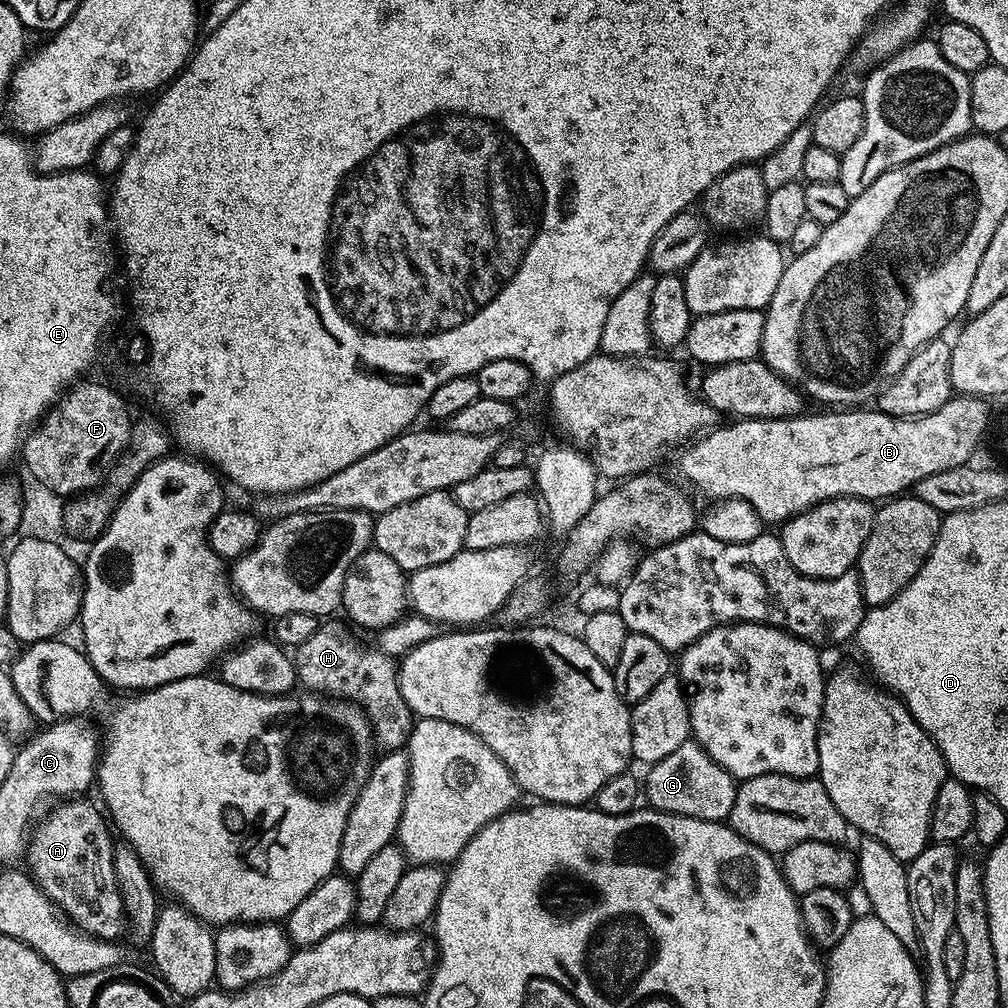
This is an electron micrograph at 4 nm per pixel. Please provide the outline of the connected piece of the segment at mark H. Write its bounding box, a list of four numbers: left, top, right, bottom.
[294,623,414,750]

